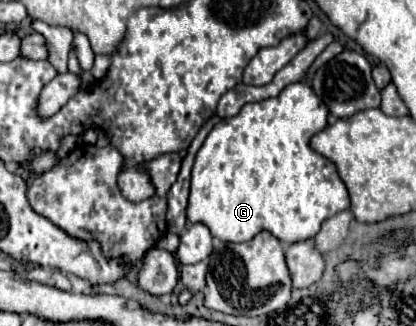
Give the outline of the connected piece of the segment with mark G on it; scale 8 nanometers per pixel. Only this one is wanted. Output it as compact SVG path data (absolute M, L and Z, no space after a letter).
M294 82L278 96L244 104L236 116L220 120L196 154L186 210L188 220L206 224L212 236L224 242L246 242L262 230L268 230L288 244L314 238L324 220L350 206L348 190L340 180L336 166L314 152L308 144L316 132L326 128L326 118L328 108L318 100L318 96L314 96L312 88L304 82Z

